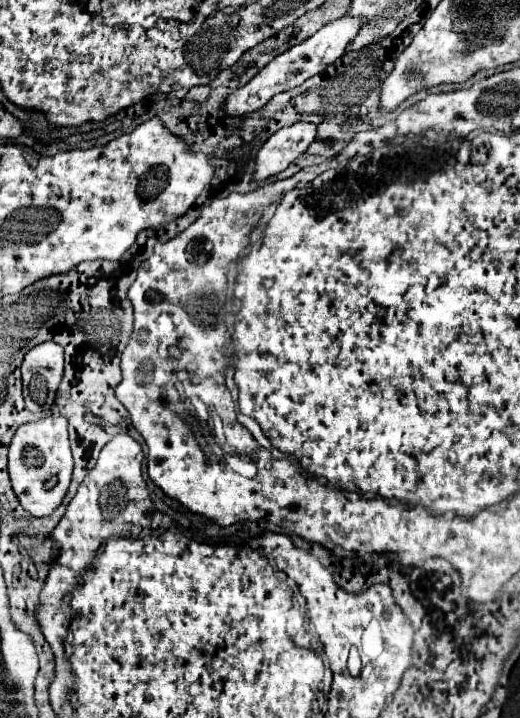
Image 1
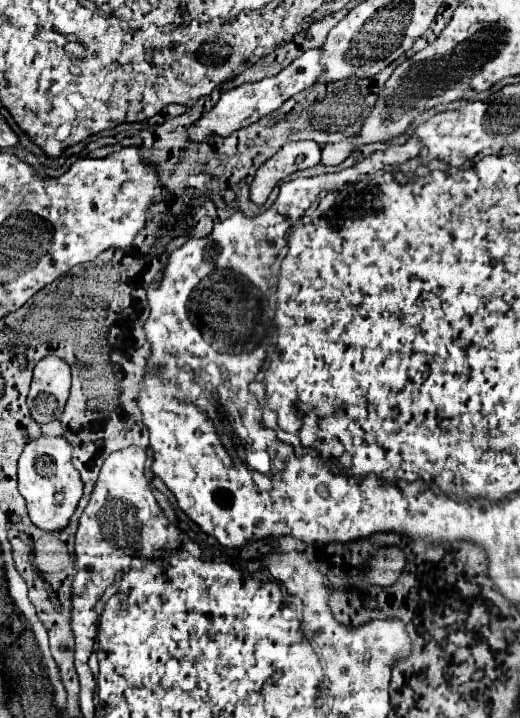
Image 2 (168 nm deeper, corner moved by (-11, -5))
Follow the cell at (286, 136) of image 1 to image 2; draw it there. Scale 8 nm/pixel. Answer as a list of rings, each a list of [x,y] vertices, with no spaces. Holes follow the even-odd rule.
[[[314,141],[286,143],[274,157],[270,157],[256,173],[250,185],[250,201],[264,205],[276,183],[284,177],[314,167],[320,163],[320,147]]]

